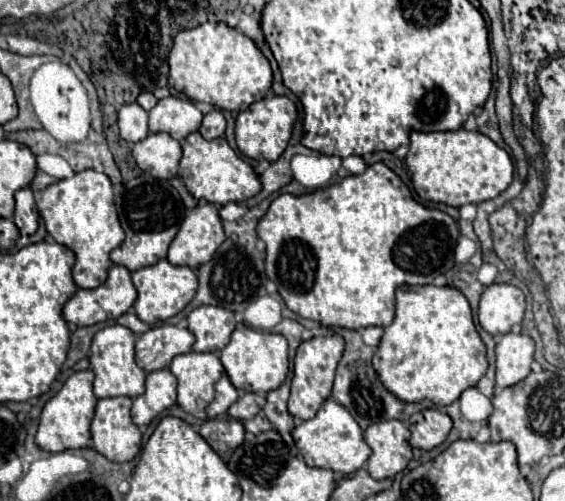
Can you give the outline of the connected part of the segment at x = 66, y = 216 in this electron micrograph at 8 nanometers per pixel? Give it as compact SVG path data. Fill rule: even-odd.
M93 169L79 171L71 179L57 181L37 193L37 209L53 239L75 251L77 259L73 265L73 279L77 287L99 287L107 279L107 271L111 267L109 253L125 239L115 209L115 195L109 177Z

